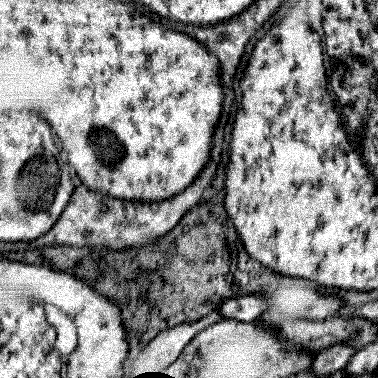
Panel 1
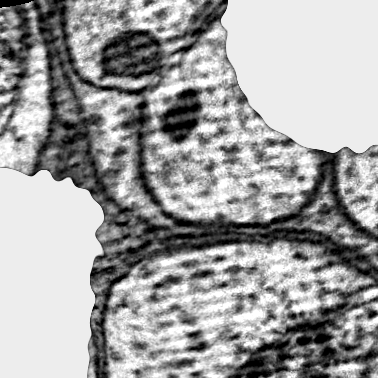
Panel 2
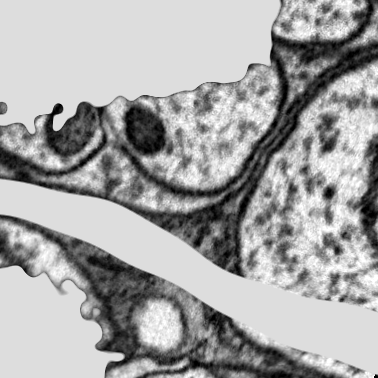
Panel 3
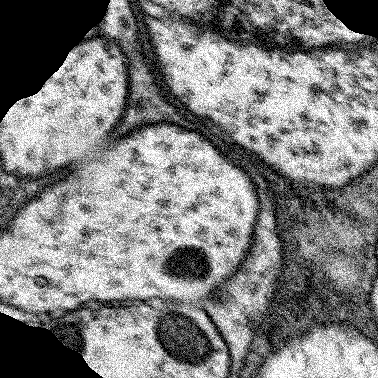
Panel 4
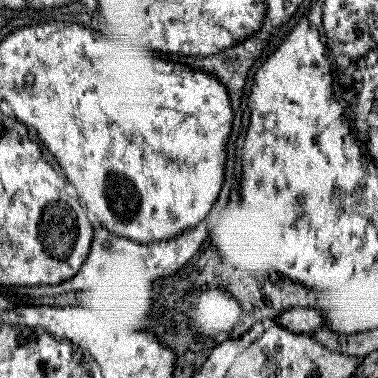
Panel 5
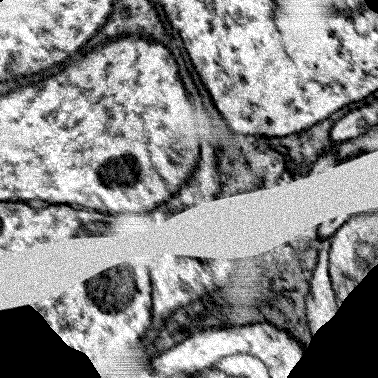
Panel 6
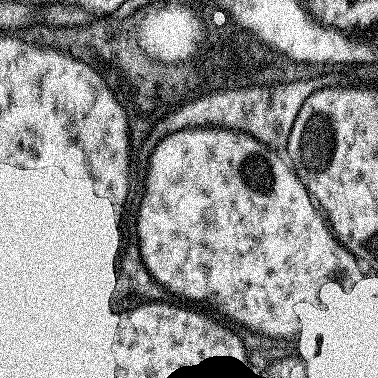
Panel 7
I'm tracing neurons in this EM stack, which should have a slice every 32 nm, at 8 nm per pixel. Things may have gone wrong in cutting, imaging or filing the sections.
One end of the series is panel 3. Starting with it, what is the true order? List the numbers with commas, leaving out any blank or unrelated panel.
3, 7, 5, 4, 2, 1, 6

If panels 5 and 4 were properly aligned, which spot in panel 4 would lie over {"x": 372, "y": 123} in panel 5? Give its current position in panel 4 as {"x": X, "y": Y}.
{"x": 285, "y": 28}

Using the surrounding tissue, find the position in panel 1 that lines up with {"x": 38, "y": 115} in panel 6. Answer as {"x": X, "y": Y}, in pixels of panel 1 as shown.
{"x": 105, "y": 30}

